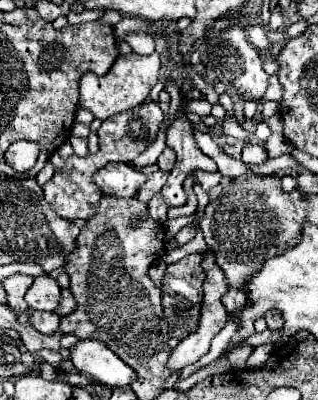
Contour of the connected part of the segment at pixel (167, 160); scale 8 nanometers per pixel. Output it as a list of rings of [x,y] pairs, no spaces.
[[[166,148],[166,150],[158,156],[158,167],[160,170],[172,170],[175,162],[174,150],[170,150],[170,148]]]

